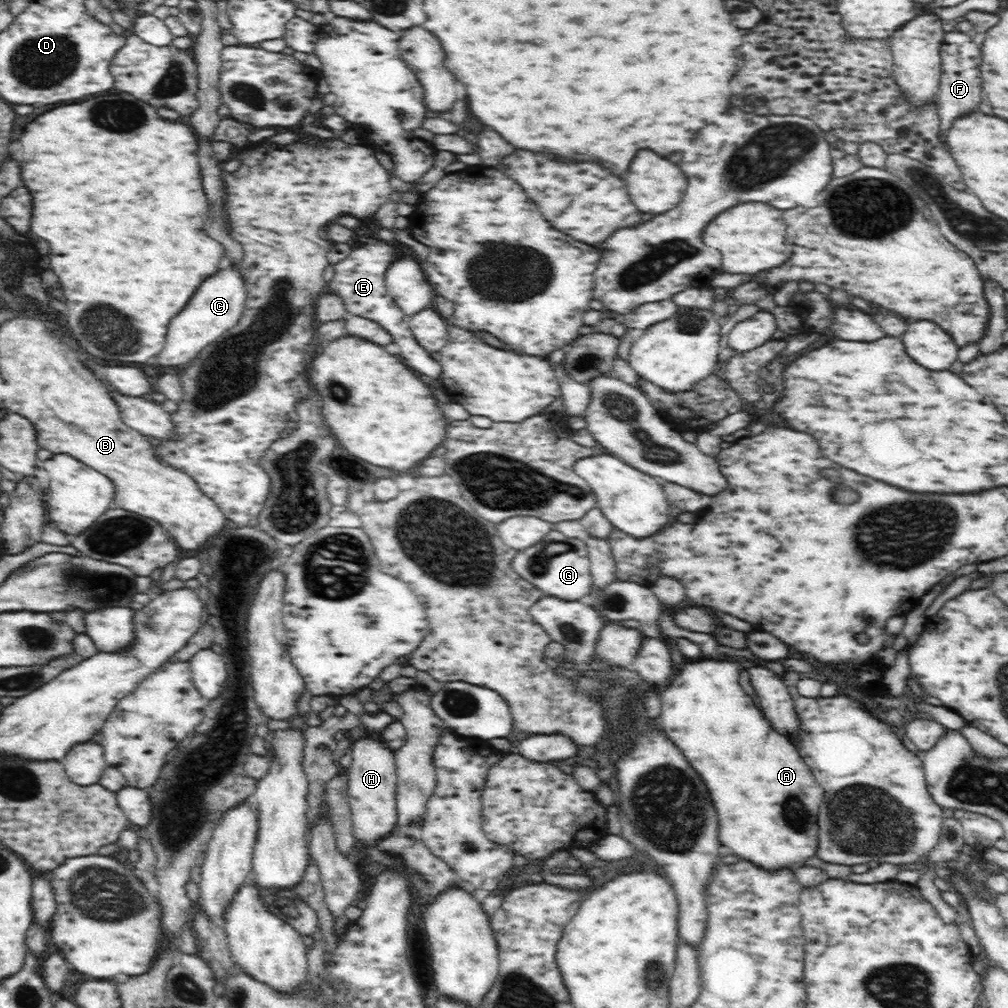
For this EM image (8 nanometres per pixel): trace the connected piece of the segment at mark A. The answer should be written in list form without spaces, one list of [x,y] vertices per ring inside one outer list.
[[[694,660],[686,666],[679,666],[676,672],[677,676],[673,678],[669,686],[660,692],[661,714],[660,718],[656,718],[657,724],[662,727],[663,733],[670,738],[672,744],[678,746],[678,750],[684,752],[684,756],[688,758],[688,762],[692,764],[692,768],[696,768],[696,772],[702,776],[702,780],[706,782],[708,790],[710,790],[710,798],[716,806],[718,812],[718,820],[720,820],[720,842],[728,848],[734,850],[736,856],[744,858],[744,860],[752,860],[756,862],[760,868],[766,870],[778,870],[778,868],[790,868],[788,864],[794,864],[798,860],[798,864],[804,864],[804,860],[817,856],[818,854],[818,823],[817,816],[819,808],[824,798],[824,790],[811,774],[810,767],[806,765],[798,750],[790,740],[782,737],[778,732],[773,730],[768,720],[752,701],[752,698],[738,682],[740,678],[740,666],[736,662],[726,662],[726,660]]]

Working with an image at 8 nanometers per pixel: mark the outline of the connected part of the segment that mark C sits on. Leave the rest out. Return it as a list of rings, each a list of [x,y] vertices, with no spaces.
[[[224,262],[222,270],[213,274],[214,278],[210,278],[210,282],[206,282],[206,286],[202,286],[202,290],[198,290],[198,294],[194,294],[193,300],[188,306],[185,306],[186,310],[182,310],[182,314],[178,314],[178,318],[174,318],[174,322],[170,322],[166,346],[164,346],[162,354],[158,356],[160,366],[188,364],[210,342],[214,342],[226,330],[237,325],[247,300],[246,289],[243,288],[240,274],[238,267],[226,265]]]

